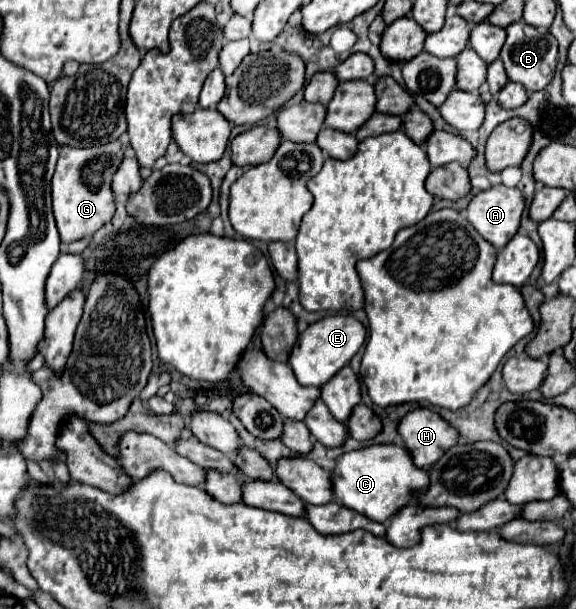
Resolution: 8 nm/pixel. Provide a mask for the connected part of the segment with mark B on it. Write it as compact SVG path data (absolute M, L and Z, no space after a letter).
M523 19L507 25L505 31L507 31L507 39L501 49L501 61L505 65L509 81L521 83L529 93L541 91L553 79L553 73L557 67L557 41L555 41L555 37L545 29L537 29L533 25L527 25Z

